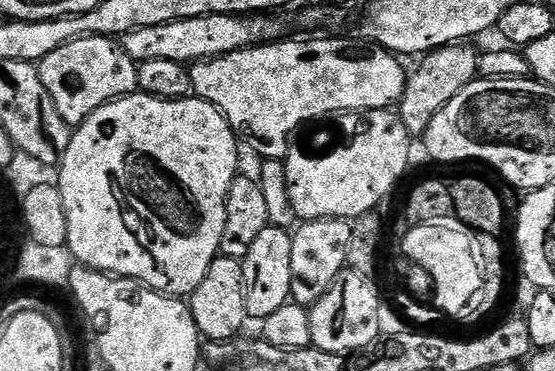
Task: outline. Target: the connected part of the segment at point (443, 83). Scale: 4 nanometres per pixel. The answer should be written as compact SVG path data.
M454 44L432 50L424 55L417 66L417 71L408 75L405 91L399 103L399 113L407 132L411 136L424 136L431 120L443 107L467 84L471 84L478 77L478 51L473 51L469 44Z

